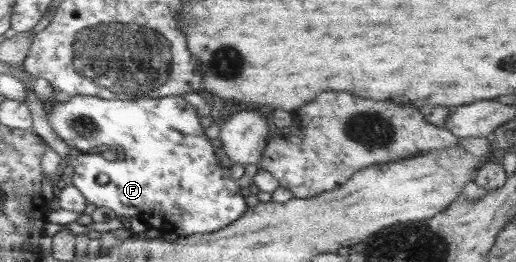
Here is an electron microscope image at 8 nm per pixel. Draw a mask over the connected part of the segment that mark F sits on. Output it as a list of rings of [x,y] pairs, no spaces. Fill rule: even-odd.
[[[60,94],[59,100],[54,102],[45,103],[45,109],[47,112],[47,120],[50,122],[54,133],[58,137],[62,138],[69,146],[74,148],[74,150],[81,151],[74,160],[68,161],[68,163],[74,168],[73,182],[82,192],[87,196],[87,199],[96,204],[98,207],[108,206],[108,208],[113,208],[117,213],[119,218],[124,218],[124,216],[134,216],[138,218],[143,223],[143,227],[148,227],[153,233],[159,233],[162,237],[188,237],[196,233],[211,233],[218,229],[223,229],[224,227],[232,224],[232,222],[238,220],[242,217],[246,210],[246,200],[244,196],[240,194],[240,188],[238,188],[238,180],[232,178],[230,170],[220,166],[217,156],[214,156],[214,146],[210,146],[210,140],[206,138],[206,134],[202,132],[200,128],[200,120],[196,116],[196,110],[184,102],[184,97],[182,95],[173,95],[164,98],[141,98],[132,100],[112,100],[105,99],[104,97],[90,96],[90,95],[78,95],[78,96],[64,96]],[[104,144],[117,148],[123,148],[126,153],[126,159],[110,161],[106,160],[101,152],[97,149]]]

